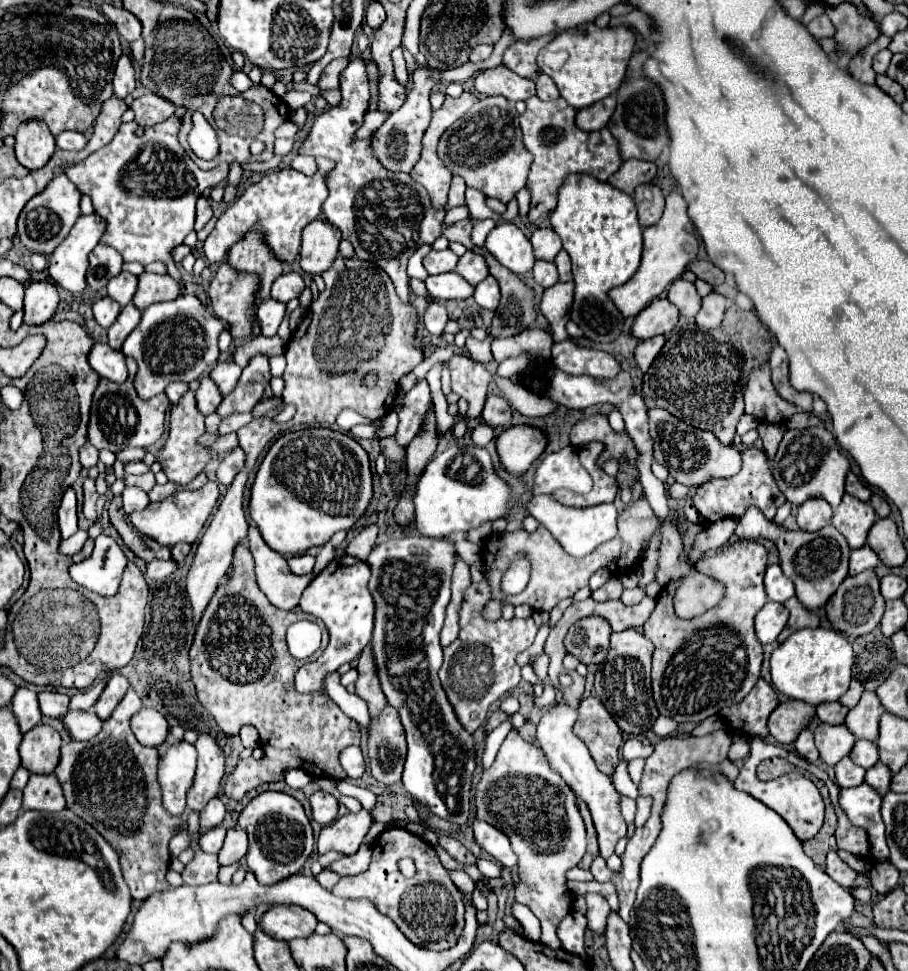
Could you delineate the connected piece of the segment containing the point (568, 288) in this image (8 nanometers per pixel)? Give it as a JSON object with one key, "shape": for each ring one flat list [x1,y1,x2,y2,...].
{"shape":[[558,282,546,288,542,294,538,308,550,322,554,342,562,342,570,338,564,324,568,322,568,308,572,304,572,296,574,296,574,282]]}

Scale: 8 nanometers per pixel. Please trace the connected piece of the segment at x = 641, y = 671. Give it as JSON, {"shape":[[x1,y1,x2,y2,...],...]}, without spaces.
{"shape":[[628,628,622,632,614,632,610,640,610,652,606,660,598,666,594,690,606,710,612,714,616,724,624,734,644,736,652,730,652,722,660,716,652,698,650,686,650,658,654,652,654,644,636,628]]}

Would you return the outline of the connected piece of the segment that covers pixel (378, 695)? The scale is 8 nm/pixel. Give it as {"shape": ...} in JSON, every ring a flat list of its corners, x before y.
{"shape":[[370,644,362,650,362,654,358,658,356,694,366,700,368,710,370,710,370,716,376,718,380,714,378,708,382,708,384,702,386,702,386,696,384,696,382,686,380,686,380,680,378,680,378,668,376,668,372,646]]}

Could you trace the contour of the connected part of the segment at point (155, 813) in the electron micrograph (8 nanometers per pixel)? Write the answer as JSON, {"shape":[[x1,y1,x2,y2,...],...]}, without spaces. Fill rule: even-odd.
{"shape":[[130,688,96,738,88,742,70,740,62,746,60,764,54,772,64,788,66,806,92,824,120,854,124,880,134,900,146,900,150,894,168,888,168,842,182,826,182,818,162,806,158,750,140,746,130,730,130,718,142,708,140,696]]}

